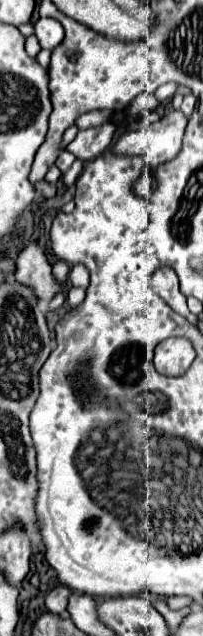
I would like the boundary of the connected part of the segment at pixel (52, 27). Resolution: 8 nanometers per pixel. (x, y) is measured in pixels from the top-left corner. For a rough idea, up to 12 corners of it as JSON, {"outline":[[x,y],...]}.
{"outline":[[39,19],[33,29],[41,49],[63,41],[55,19]]}

